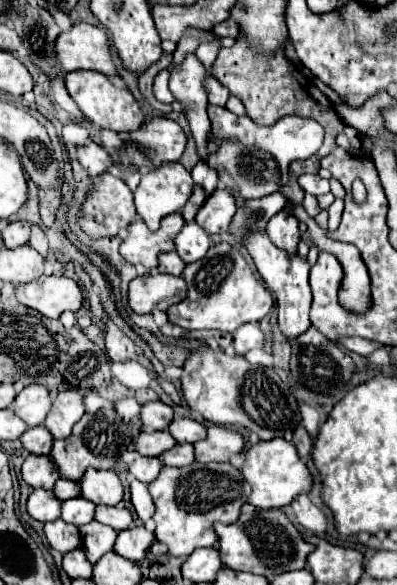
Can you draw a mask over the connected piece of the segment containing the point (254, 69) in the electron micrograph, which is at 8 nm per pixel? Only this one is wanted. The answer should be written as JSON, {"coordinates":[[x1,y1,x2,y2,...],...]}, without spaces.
{"coordinates":[[239,38,235,42,235,46,219,50,219,56,213,62,213,66,211,66,211,74,225,88,229,88,229,92,233,96,237,96,245,104,247,116,251,116,259,124,269,126,269,124,277,122,279,118,283,118,285,114,295,114,295,116,315,118,325,128,327,140,323,142,319,152,315,156,311,156,309,160,291,162,291,166,289,166,291,182,283,188,283,194,287,194,287,198,291,198,291,204,289,204,291,208,285,208,285,212,293,214,293,206,301,206,303,204,303,194,305,194,303,190,299,190,299,186,295,186,297,178,301,174,315,174,319,170,319,160,333,150,335,136,343,130,345,124,339,120,335,110,329,108,327,96,321,94,321,90,313,82,305,80,303,74,297,72,297,68,285,58,285,54,275,54,275,58,267,58,267,62,263,62,263,58,255,58,255,54,247,54,247,46,243,46,243,38]]}

